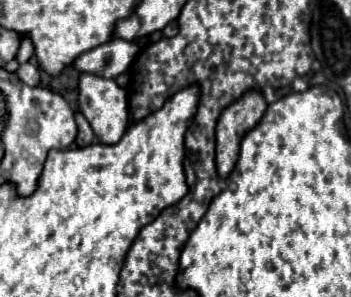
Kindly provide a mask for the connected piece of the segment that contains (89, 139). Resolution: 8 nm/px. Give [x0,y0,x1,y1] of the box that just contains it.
[74,112,94,146]

